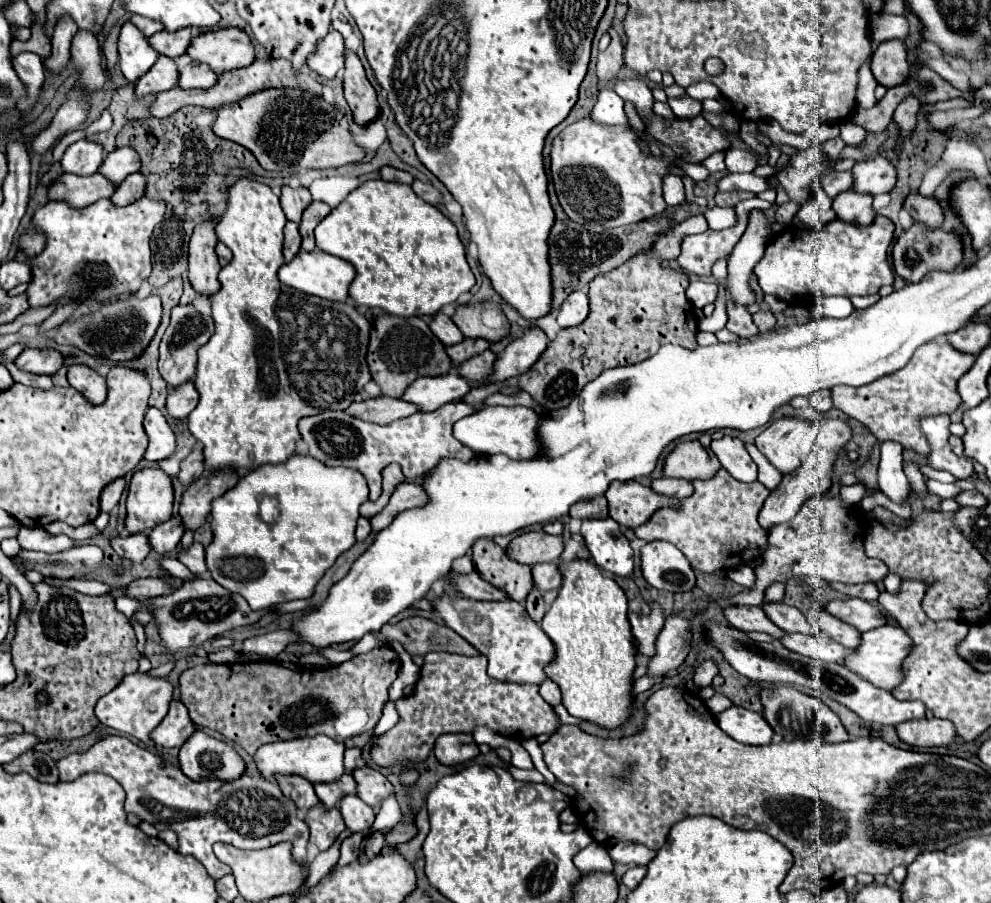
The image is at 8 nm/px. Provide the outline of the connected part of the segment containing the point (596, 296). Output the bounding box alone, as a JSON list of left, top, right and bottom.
[462,215,708,411]

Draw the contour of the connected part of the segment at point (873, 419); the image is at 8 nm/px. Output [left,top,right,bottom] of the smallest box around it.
[832,341,974,457]

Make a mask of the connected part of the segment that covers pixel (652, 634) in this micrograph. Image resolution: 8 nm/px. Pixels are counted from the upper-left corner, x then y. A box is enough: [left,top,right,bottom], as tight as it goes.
[628,602,664,657]

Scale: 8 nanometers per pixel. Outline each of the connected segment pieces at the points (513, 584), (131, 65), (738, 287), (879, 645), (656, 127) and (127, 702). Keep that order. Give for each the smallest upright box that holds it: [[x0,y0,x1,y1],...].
[[472,539,534,601],[118,21,158,83],[726,211,774,305],[842,625,912,689],[648,115,728,163],[96,673,172,747]]

